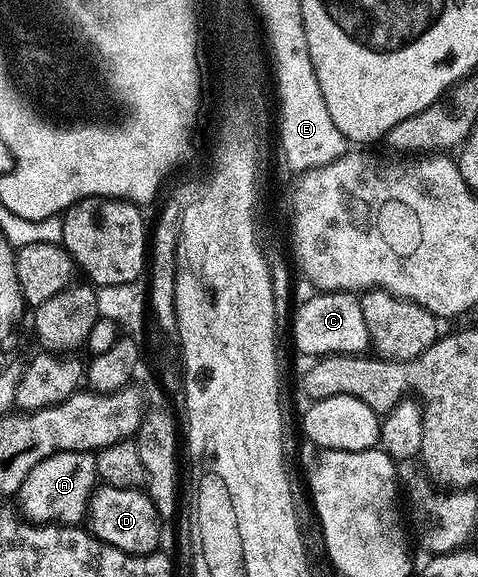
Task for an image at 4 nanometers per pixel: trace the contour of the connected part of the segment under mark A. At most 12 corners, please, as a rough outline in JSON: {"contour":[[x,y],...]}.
{"contour":[[55,453],[30,471],[18,509],[80,525],[97,488],[96,453]]}

